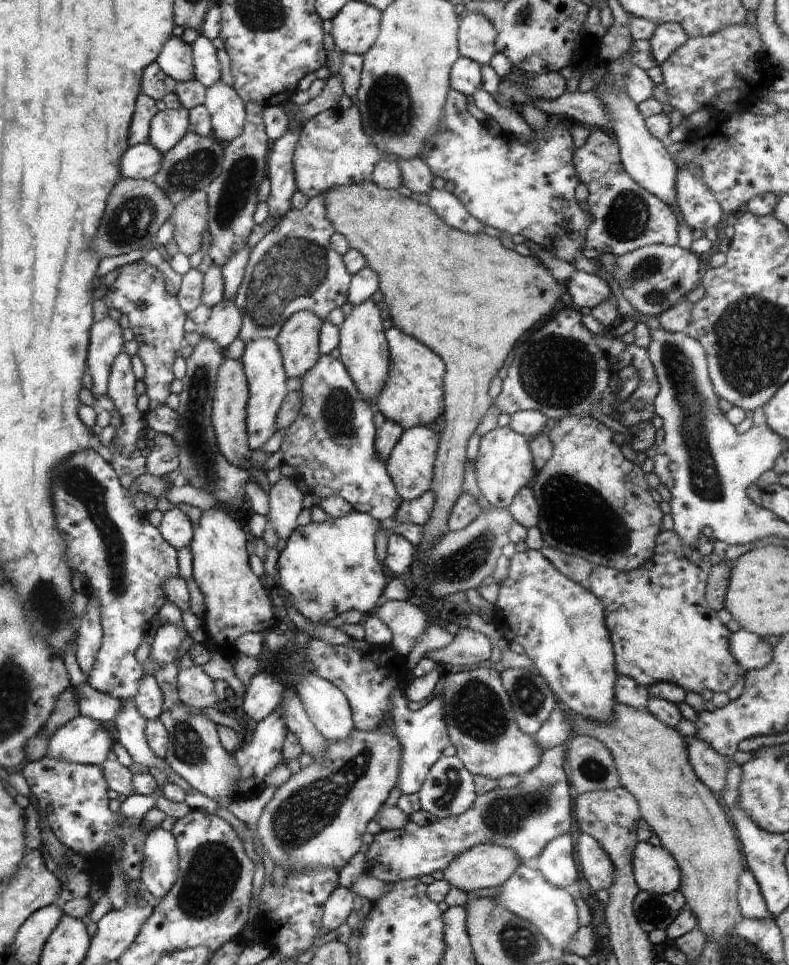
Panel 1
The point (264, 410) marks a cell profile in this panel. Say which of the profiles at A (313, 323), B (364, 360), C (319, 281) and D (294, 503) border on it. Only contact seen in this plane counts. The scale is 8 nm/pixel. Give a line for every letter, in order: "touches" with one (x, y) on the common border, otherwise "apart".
A: touches (281, 358)
B: apart
C: touches (260, 338)
D: apart

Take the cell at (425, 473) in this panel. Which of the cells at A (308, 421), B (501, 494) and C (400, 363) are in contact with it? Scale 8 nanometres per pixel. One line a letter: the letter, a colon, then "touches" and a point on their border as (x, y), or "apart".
A: touches (392, 482)
B: apart
C: touches (414, 426)

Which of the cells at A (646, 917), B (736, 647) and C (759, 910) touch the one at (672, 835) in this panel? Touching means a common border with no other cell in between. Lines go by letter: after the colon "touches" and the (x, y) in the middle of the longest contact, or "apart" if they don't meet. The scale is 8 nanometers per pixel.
A: touches (683, 895)
B: apart
C: touches (737, 891)

